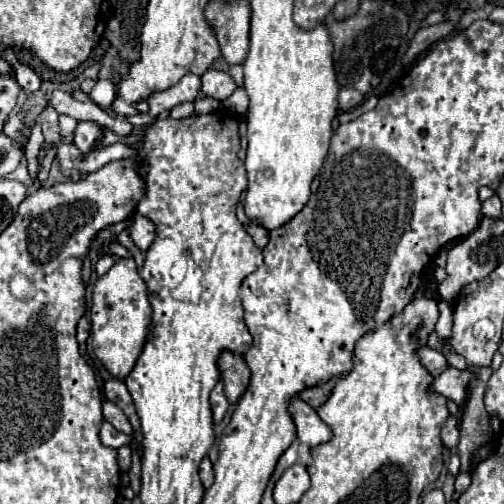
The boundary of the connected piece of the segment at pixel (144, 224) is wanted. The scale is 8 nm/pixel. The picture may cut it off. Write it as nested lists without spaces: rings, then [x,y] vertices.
[[[139,213],[133,215],[131,239],[133,239],[133,243],[135,243],[143,253],[145,253],[145,251],[149,249],[149,245],[153,243],[155,233],[157,233],[157,225],[155,225],[151,219],[147,219],[147,217],[139,215]]]

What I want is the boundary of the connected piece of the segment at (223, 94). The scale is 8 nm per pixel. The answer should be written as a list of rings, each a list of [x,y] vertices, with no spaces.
[[[207,69],[201,75],[201,93],[207,97],[225,101],[235,89],[237,89],[237,83],[233,81],[233,77],[229,73],[223,73],[217,69]]]

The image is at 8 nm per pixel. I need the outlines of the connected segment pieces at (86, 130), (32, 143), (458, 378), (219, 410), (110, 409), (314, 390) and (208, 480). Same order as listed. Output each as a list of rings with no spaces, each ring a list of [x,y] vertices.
[[[79,121],[77,123],[77,129],[75,129],[75,135],[73,135],[73,143],[79,151],[83,153],[93,153],[93,147],[95,147],[95,141],[101,139],[105,133],[105,129],[95,123],[95,121]]]
[[[35,125],[31,129],[31,135],[29,135],[29,141],[27,141],[27,147],[25,147],[25,159],[27,159],[27,171],[29,171],[29,177],[31,177],[34,188],[40,188],[41,183],[37,179],[37,155],[39,155],[39,149],[43,145],[43,135],[41,135],[41,127]]]
[[[449,367],[447,371],[443,371],[439,377],[435,377],[429,385],[431,393],[443,395],[451,401],[455,401],[459,407],[465,405],[467,401],[467,385],[471,383],[473,375],[467,371],[457,371],[453,367]]]
[[[221,381],[211,391],[211,409],[213,409],[213,421],[215,423],[219,423],[223,419],[223,415],[227,413],[227,409],[229,409],[229,401],[223,395],[223,383]]]
[[[105,401],[105,403],[103,403],[103,419],[109,421],[115,429],[119,429],[119,431],[123,431],[123,433],[127,433],[127,435],[133,433],[131,425],[129,425],[129,421],[127,421],[127,417],[125,417],[125,413],[123,413],[113,401]]]
[[[333,377],[333,379],[329,379],[329,381],[327,381],[327,383],[323,383],[323,385],[303,389],[303,391],[299,393],[299,397],[301,397],[307,405],[311,405],[313,409],[317,409],[317,407],[321,407],[321,405],[325,403],[325,399],[331,395],[331,391],[333,391],[333,387],[335,387],[337,379],[339,379],[339,377]]]
[[[203,457],[201,465],[199,465],[199,475],[201,475],[203,487],[209,489],[211,483],[213,483],[213,469],[211,469],[211,463],[209,463],[209,457]]]

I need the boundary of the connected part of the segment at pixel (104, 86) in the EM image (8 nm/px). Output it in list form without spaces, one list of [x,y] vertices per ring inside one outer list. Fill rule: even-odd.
[[[97,79],[95,87],[93,87],[93,91],[91,91],[89,95],[91,95],[91,99],[93,99],[99,107],[109,109],[111,103],[113,103],[113,99],[115,99],[115,85],[113,85],[111,79]]]

